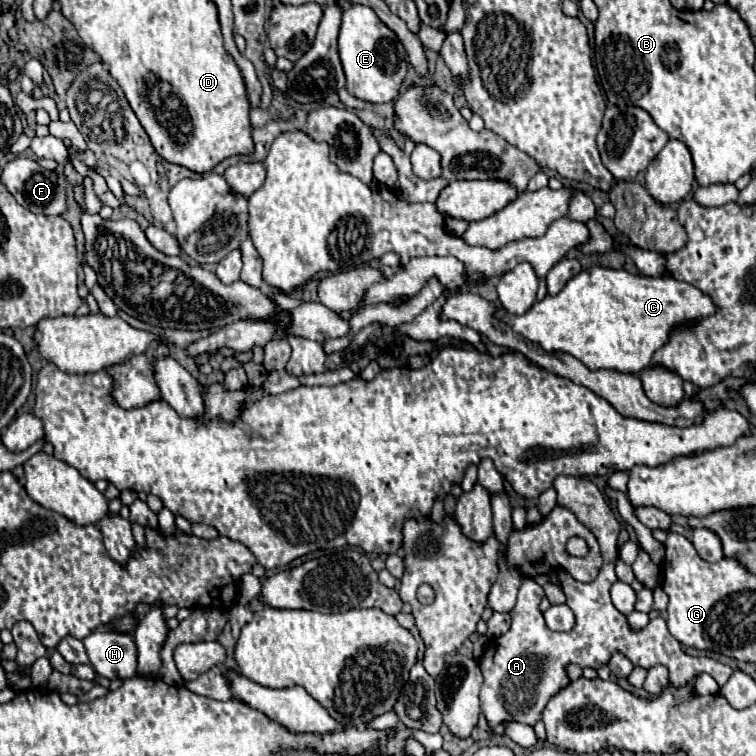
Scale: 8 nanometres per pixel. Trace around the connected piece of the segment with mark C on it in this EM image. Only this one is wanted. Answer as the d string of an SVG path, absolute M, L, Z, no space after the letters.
M597 265L571 277L557 295L535 301L527 313L515 315L497 305L495 317L549 353L569 353L591 369L637 373L651 363L655 349L665 343L675 325L697 321L713 311L711 299L685 281L665 275L631 275L623 269L615 271Z

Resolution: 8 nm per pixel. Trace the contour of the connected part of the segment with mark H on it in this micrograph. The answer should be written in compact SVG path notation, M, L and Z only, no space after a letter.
M97 629L83 639L93 669L107 679L129 679L135 675L137 649L127 633Z

